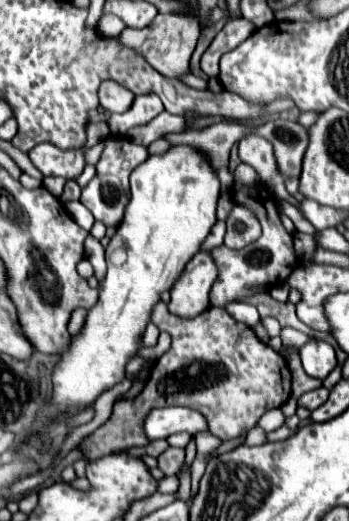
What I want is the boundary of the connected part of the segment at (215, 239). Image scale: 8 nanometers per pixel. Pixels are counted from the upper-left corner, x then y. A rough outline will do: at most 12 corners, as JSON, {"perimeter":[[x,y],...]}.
{"perimeter":[[216,221],[202,249],[212,249],[222,245],[226,225]]}

